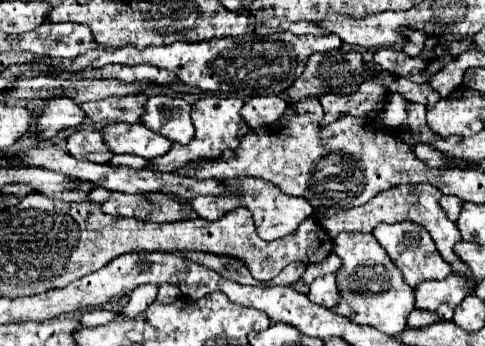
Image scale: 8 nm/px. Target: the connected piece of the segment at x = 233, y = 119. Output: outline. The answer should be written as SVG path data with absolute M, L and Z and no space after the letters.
M206 97L200 99L194 109L192 109L192 123L196 127L196 135L188 145L172 145L172 149L150 161L150 167L154 171L174 171L190 161L196 159L216 159L222 155L222 151L226 149L238 149L240 141L244 139L244 135L250 131L248 123L242 117L242 107L244 101L242 99L220 99L220 97Z

